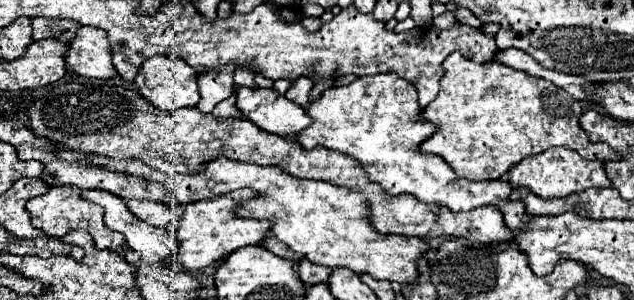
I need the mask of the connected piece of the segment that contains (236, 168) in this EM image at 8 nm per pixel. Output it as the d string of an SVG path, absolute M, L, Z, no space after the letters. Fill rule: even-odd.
M63 150L59 156L63 160L81 160L81 162L89 160L91 164L111 168L113 172L125 172L141 176L145 180L163 182L173 192L173 196L183 204L223 196L223 190L253 188L255 192L263 192L265 198L253 198L243 202L237 214L243 218L269 220L273 224L273 234L277 236L277 240L285 242L293 252L301 254L309 262L327 268L349 268L351 272L357 274L369 274L375 280L417 284L419 282L417 262L423 254L431 250L431 246L425 240L415 236L389 236L389 234L385 236L381 232L375 232L369 220L369 202L363 194L319 180L299 180L273 166L257 166L257 164L217 158L205 164L205 170L201 174L191 176L191 174L165 174L153 170L141 160L113 160L105 156L87 156L69 150Z

